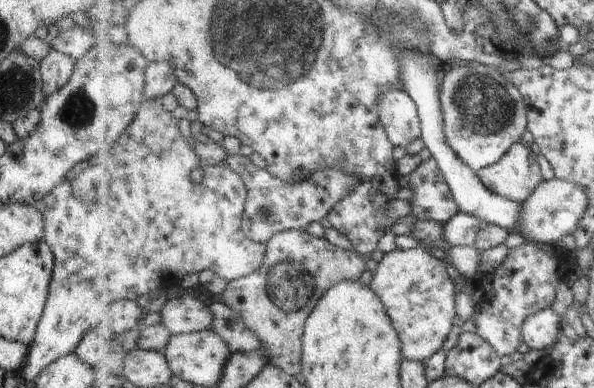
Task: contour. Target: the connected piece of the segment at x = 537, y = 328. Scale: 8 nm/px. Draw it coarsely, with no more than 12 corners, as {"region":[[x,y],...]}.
{"region":[[553,309],[525,322],[524,343],[530,349],[553,347],[563,318]]}

